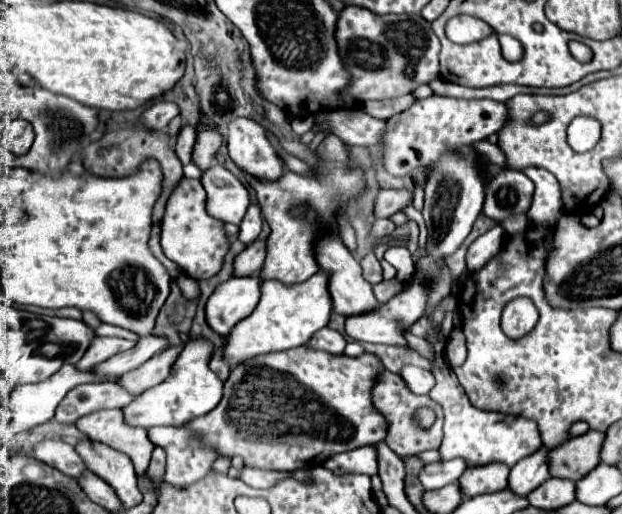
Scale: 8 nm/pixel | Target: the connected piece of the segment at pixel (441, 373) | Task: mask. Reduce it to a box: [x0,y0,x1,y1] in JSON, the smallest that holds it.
[429,337,541,467]

